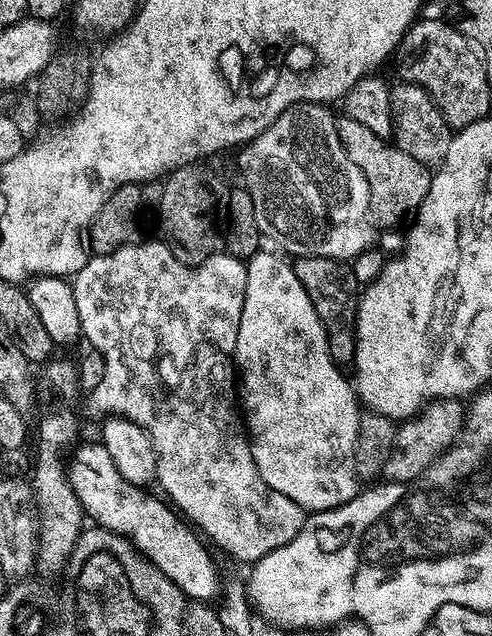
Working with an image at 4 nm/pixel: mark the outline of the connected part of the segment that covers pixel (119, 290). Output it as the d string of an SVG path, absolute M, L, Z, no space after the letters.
M144 239L137 245L125 245L103 257L94 255L86 262L86 266L74 274L72 278L76 311L80 315L81 336L90 340L89 348L103 357L104 375L100 385L92 392L94 405L102 415L113 415L128 419L136 427L146 433L156 459L156 481L162 484L162 489L174 500L174 505L194 525L199 525L224 552L238 561L253 563L278 549L286 548L296 535L302 532L302 525L307 514L292 499L280 495L280 491L272 491L268 483L260 475L256 463L252 459L248 434L236 404L236 366L234 364L234 348L236 335L240 331L240 315L244 311L244 291L246 290L246 266L239 258L231 257L229 253L220 251L215 257L210 257L203 265L182 265L172 255L172 251L161 239Z

